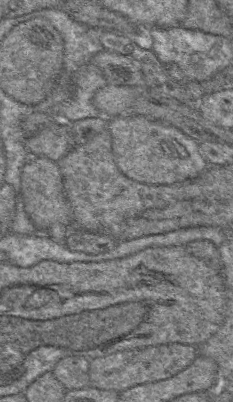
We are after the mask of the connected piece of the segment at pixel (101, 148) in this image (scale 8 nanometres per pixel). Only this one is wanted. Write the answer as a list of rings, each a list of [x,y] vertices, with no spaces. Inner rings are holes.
[[[108,128],[86,144],[74,146],[57,163],[63,178],[64,192],[72,209],[73,225],[89,232],[108,234],[114,226],[148,209],[163,209],[199,196],[195,179],[175,184],[151,185],[125,176],[115,163]]]

